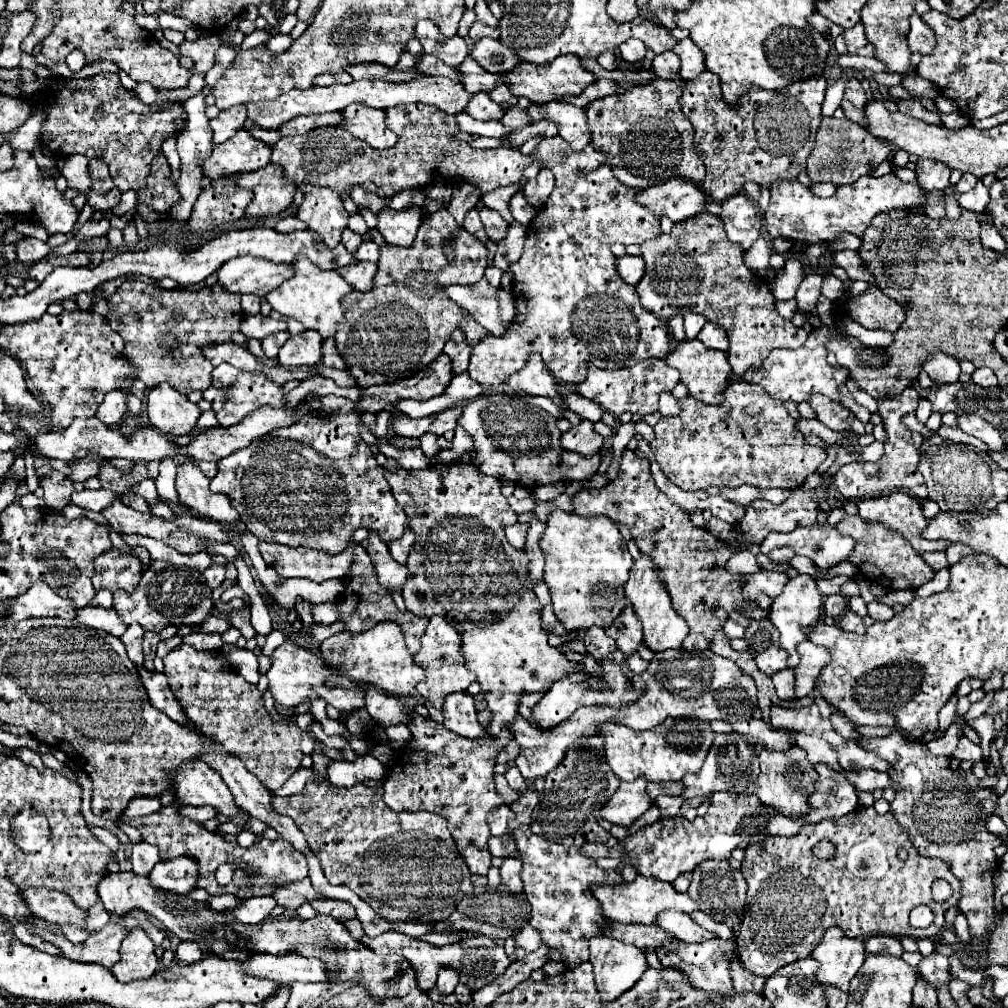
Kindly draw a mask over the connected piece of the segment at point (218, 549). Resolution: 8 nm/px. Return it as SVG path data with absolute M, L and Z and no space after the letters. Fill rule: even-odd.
M209 543L207 553L217 553L217 555L223 555L229 563L235 563L235 559L239 559L239 557L241 557L239 549L237 549L237 547L233 547L231 543Z

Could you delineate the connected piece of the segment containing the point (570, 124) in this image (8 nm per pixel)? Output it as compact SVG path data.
M545 103L545 105L529 105L531 123L539 119L549 119L559 127L559 135L569 143L571 149L581 151L585 145L591 143L591 129L587 127L585 109L569 105L569 103Z

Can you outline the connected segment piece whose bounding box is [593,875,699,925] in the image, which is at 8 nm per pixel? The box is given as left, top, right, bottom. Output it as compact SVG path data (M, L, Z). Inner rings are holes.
M637 875L637 879L633 883L627 883L627 885L615 885L615 887L599 885L599 887L593 887L593 893L603 907L603 915L611 921L617 921L617 923L651 925L651 923L655 923L655 915L659 911L679 909L683 913L693 913L693 911L699 909L699 905L687 893L677 893L671 883L663 883L659 879L641 877L641 875Z

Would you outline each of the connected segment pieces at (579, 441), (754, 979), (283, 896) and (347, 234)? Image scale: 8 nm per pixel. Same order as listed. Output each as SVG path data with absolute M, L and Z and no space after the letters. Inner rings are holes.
M581 421L581 425L571 427L567 433L563 433L561 445L567 451L579 453L583 457L593 457L605 447L605 441L599 433L595 433L591 421Z
M737 959L737 963L731 963L733 967L729 967L731 971L731 979L733 979L733 985L735 985L735 991L737 993L743 993L743 991L753 991L753 993L763 993L763 983L767 979L763 977L757 977L757 975L751 975L751 971L745 969L745 965Z
M303 879L299 883L291 883L291 885L279 887L279 889L275 889L273 897L277 899L277 903L281 907L291 909L291 911L301 907L303 903L309 903L309 901L315 901L315 899L323 899L323 895L313 889L309 879Z
M345 229L345 231L343 231L343 241L341 241L341 243L345 245L345 249L347 249L349 253L353 253L353 251L363 243L363 237L357 235L357 233L353 233L351 229Z

